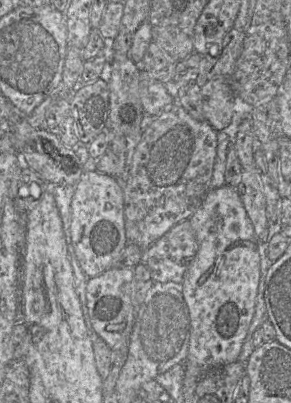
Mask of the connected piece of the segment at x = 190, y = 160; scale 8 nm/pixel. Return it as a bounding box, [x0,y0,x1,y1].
[122,103,217,250]

